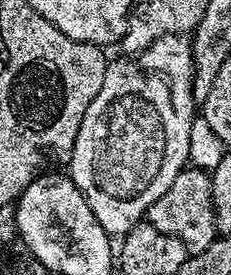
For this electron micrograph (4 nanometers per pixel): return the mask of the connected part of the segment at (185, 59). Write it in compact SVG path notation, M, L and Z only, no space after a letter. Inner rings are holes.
M185 35L181 36L161 36L156 42L152 42L152 46L148 46L144 51L131 55L126 60L111 59L106 66L104 74L104 86L100 86L100 94L96 94L96 98L92 98L92 106L88 106L88 110L84 114L84 122L80 122L80 130L76 134L76 142L74 149L68 161L68 175L74 180L75 186L80 190L80 194L88 202L92 213L96 216L96 220L105 232L111 237L121 238L133 228L143 223L148 206L152 206L152 202L156 202L156 198L160 198L160 194L164 194L164 190L168 190L168 186L172 186L172 182L176 182L176 174L180 174L182 169L187 167L190 159L190 135L192 134L192 122L196 118L196 101L194 98L194 45Z

